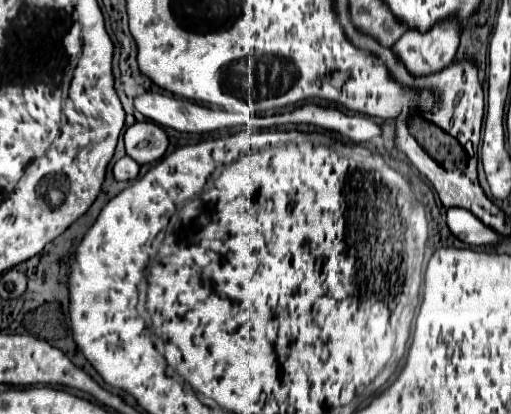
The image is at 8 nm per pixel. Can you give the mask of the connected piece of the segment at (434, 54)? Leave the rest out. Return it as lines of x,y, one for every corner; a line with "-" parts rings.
449,17
429,31
407,31
393,49
399,59
407,65
407,69
415,77
423,77
429,73
437,73
439,67
449,65
455,59
459,47
461,27
455,17

